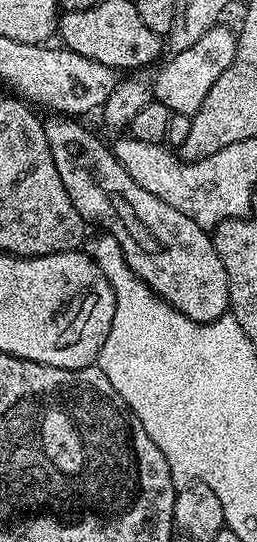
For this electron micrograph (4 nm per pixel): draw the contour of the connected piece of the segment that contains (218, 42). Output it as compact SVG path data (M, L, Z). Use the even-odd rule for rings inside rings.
M216 25L201 37L189 49L176 51L170 56L171 60L156 73L153 78L154 102L164 103L169 110L176 115L194 115L197 109L201 109L201 101L205 101L205 93L213 89L213 81L229 69L229 65L235 56L235 41L237 38L234 30Z

